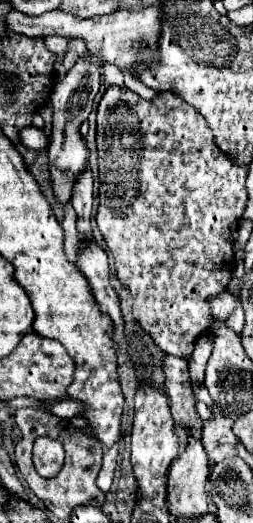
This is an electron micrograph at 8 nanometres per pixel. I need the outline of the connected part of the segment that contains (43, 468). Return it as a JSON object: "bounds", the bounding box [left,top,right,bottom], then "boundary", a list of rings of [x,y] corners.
{"bounds":[34,438,64,478],"boundary":[[[38,438],[34,442],[34,468],[44,478],[54,478],[64,462],[64,450],[58,440]]]}

